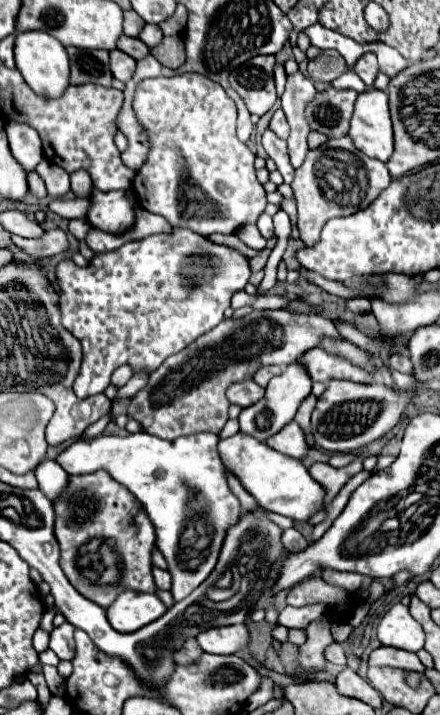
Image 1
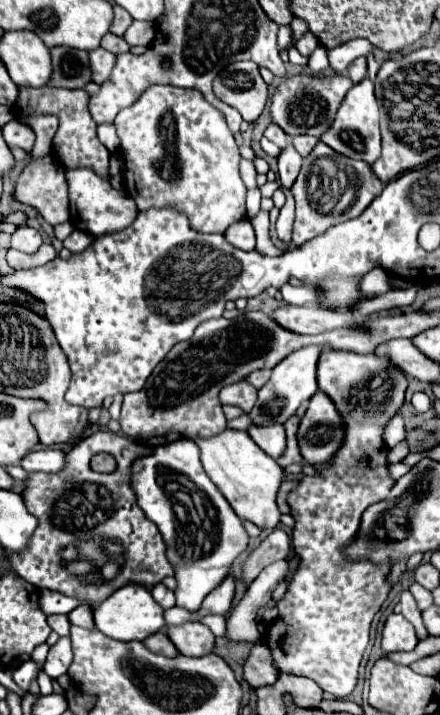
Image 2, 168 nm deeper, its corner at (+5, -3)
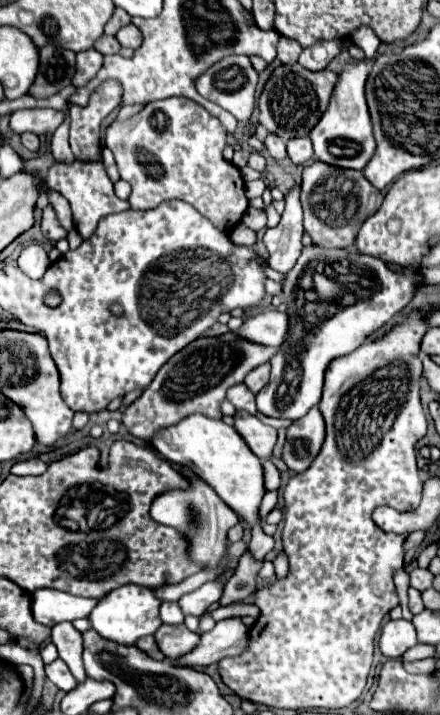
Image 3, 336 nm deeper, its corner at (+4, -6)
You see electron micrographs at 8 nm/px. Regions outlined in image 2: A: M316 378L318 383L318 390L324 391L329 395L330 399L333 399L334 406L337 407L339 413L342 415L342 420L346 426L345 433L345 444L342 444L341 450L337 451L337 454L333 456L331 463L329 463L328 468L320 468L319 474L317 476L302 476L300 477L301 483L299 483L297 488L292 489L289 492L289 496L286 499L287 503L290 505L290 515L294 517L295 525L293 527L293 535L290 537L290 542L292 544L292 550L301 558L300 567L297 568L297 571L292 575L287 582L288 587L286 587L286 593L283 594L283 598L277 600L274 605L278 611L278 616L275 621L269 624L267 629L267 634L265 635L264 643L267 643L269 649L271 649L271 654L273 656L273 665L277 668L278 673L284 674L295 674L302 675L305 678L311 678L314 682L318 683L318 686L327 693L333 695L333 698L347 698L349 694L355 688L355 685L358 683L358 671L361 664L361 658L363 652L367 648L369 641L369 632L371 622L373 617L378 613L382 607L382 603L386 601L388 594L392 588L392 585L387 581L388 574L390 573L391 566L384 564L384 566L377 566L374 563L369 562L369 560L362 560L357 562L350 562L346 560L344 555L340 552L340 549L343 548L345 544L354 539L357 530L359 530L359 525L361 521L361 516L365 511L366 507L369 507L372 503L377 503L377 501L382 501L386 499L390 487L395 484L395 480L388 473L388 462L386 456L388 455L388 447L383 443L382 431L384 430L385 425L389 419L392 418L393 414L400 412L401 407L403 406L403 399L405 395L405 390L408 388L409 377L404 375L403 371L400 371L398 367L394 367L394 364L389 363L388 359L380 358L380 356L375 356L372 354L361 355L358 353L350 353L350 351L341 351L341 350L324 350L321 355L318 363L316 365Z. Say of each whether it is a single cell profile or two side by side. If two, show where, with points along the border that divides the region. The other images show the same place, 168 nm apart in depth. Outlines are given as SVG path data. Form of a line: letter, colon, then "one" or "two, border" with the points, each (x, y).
A: one

